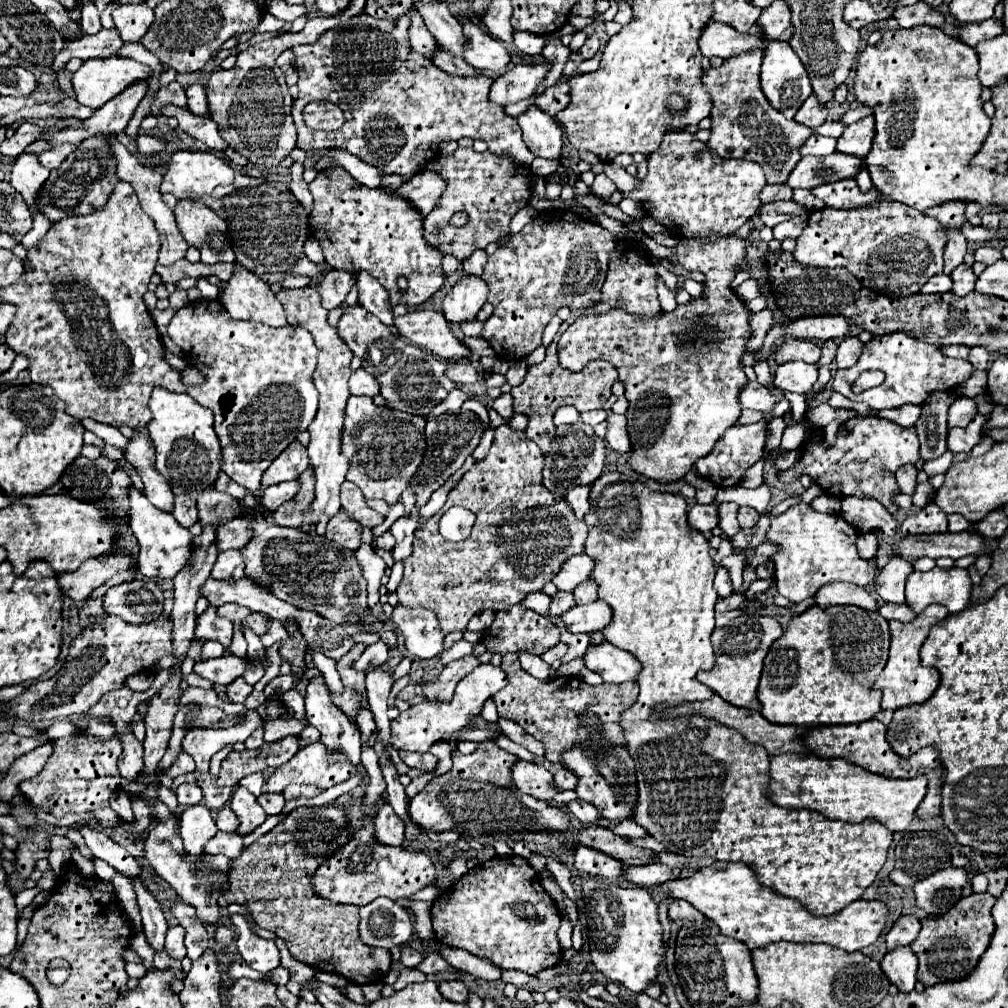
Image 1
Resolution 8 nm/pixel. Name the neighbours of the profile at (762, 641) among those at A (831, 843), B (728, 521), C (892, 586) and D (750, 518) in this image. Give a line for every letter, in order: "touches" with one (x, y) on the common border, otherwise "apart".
A: touches (708, 669)
B: apart
C: apart
D: apart

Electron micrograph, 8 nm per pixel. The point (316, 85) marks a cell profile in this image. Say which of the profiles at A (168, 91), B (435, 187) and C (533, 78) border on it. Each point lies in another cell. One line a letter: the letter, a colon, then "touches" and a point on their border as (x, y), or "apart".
A: apart
B: touches (414, 175)
C: touches (489, 98)

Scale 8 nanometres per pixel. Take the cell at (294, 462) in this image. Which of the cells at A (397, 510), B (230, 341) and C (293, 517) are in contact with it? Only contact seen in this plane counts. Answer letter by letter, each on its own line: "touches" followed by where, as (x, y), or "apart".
A: apart
B: touches (273, 461)
C: touches (301, 472)

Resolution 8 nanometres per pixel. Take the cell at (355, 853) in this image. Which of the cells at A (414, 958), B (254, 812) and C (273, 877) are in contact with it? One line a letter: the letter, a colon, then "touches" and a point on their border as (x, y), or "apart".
A: apart
B: apart
C: touches (317, 868)

